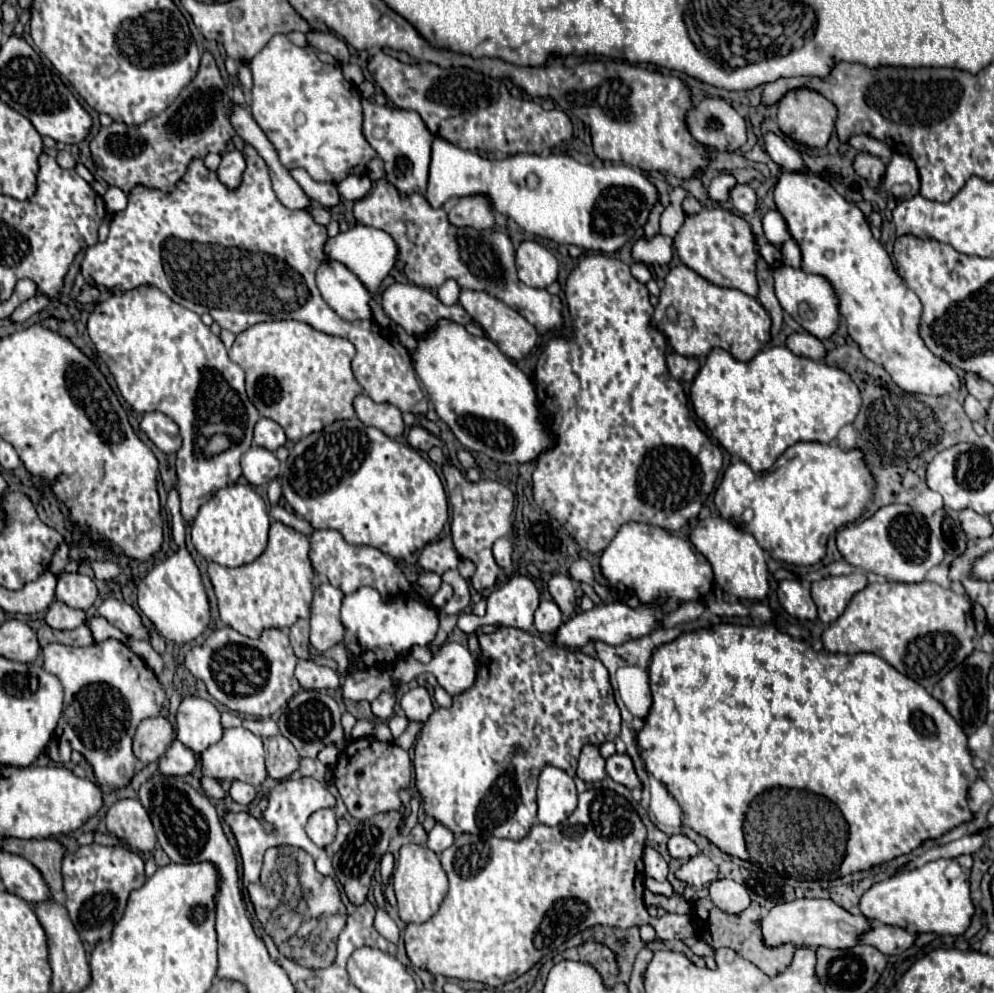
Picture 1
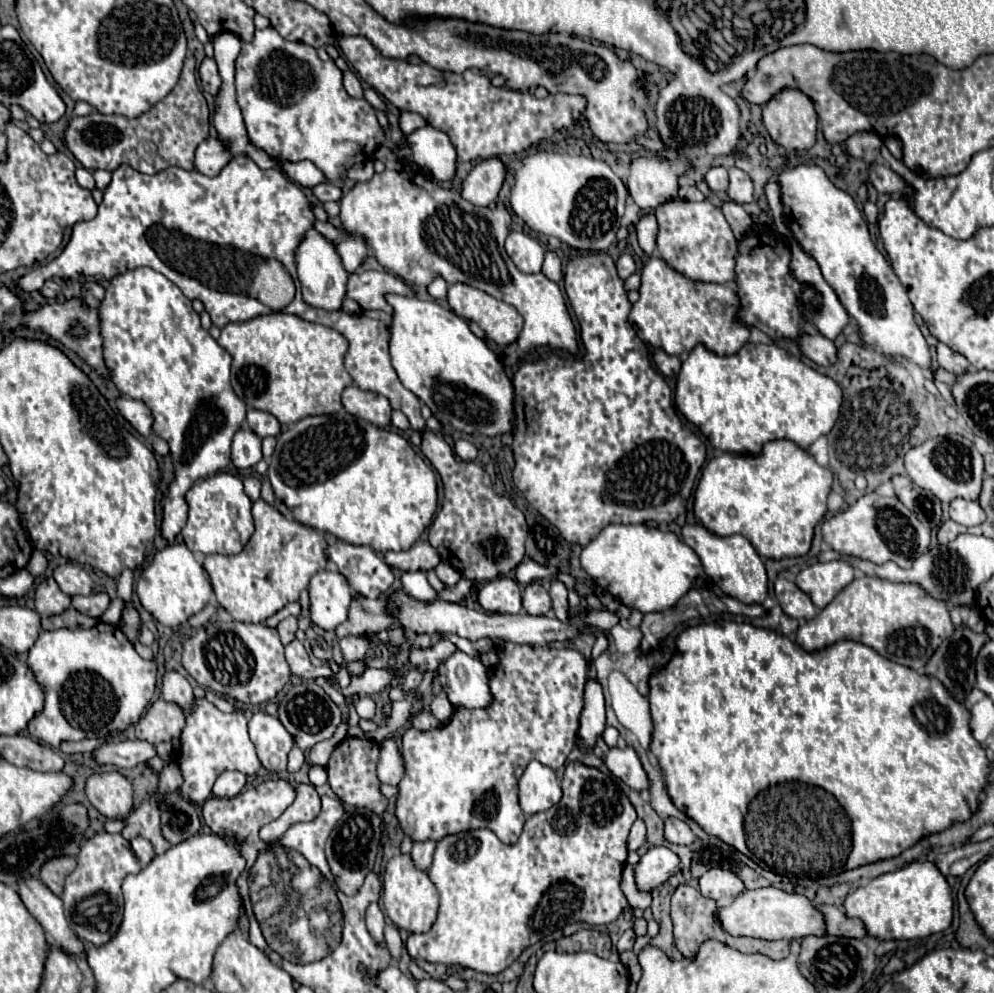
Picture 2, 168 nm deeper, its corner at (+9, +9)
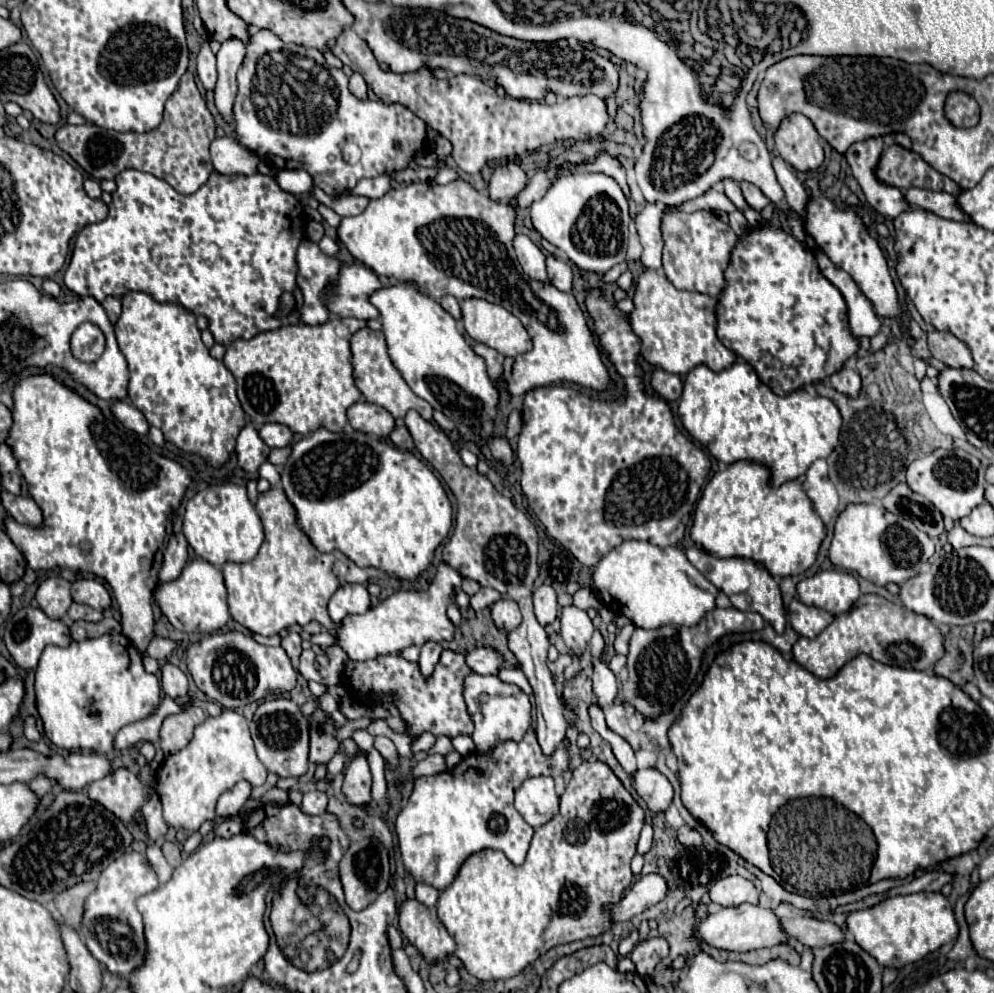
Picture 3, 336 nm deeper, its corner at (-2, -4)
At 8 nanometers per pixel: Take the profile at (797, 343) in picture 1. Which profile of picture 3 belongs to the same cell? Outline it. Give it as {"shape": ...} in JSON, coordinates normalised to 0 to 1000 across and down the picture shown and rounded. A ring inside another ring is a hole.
{"shape":[[[848,369],[840,377],[836,377],[836,389],[852,399],[862,399],[866,393],[866,381],[860,373]]]}

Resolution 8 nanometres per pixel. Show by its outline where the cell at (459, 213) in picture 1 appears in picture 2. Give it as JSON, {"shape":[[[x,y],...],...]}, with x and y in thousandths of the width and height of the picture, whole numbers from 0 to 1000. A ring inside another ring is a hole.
{"shape":[[[501,160],[483,162],[467,180],[465,198],[481,208],[491,208],[499,202],[505,186],[509,182],[509,166]]]}

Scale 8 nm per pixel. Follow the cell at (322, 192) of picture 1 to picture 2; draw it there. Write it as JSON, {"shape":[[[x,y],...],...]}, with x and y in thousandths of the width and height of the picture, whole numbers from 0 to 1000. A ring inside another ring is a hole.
{"shape":[[[322,184],[322,186],[318,186],[316,190],[316,196],[318,196],[318,200],[320,202],[342,202],[344,200],[344,190],[340,188],[340,186],[336,186],[336,184]]]}

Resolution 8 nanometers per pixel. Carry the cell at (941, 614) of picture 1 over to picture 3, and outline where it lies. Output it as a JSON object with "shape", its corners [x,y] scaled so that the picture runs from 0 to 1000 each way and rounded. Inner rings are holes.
{"shape":[[[868,598],[858,614],[840,620],[840,624],[820,642],[804,642],[798,651],[802,669],[818,677],[822,683],[836,683],[856,663],[872,659],[882,667],[912,675],[933,675],[951,659],[951,640],[945,630],[929,618],[919,618],[910,610],[890,604],[882,598]]]}

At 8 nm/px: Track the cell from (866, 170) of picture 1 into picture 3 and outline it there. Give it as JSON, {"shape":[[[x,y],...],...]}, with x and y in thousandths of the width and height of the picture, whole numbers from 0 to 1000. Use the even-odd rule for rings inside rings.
{"shape":[[[914,189],[914,191],[910,191],[910,201],[919,207],[925,207],[925,209],[939,213],[943,218],[949,218],[953,222],[973,222],[973,218],[963,209],[961,197],[951,195],[951,193]]]}

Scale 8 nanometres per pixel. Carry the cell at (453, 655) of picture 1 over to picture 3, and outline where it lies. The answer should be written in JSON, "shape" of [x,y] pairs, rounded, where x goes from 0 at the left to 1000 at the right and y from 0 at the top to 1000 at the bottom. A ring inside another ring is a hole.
{"shape":[[[474,677],[466,687],[466,703],[470,709],[470,717],[478,729],[474,741],[482,757],[490,757],[506,745],[524,745],[526,739],[534,733],[534,709],[530,699],[522,691],[510,689],[500,681]]]}

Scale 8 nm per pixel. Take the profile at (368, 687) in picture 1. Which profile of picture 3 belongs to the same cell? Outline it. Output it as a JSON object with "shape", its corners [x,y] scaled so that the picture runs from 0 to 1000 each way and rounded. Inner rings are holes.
{"shape":[[[478,653],[468,659],[468,667],[476,677],[482,679],[500,679],[504,671],[504,663],[494,653]]]}

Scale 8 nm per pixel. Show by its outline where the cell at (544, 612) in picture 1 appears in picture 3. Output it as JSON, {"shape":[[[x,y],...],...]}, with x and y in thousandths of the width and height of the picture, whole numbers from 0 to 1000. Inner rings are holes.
{"shape":[[[542,590],[536,596],[536,608],[538,608],[538,622],[544,630],[550,630],[560,622],[560,598],[554,590]]]}

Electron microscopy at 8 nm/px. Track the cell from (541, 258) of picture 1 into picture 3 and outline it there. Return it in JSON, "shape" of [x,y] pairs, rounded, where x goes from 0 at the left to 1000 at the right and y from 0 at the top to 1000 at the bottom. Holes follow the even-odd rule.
{"shape":[[[520,236],[516,242],[516,250],[520,254],[520,262],[526,270],[526,274],[532,280],[550,284],[550,270],[548,270],[548,256],[542,252],[542,248],[538,248],[530,238]]]}

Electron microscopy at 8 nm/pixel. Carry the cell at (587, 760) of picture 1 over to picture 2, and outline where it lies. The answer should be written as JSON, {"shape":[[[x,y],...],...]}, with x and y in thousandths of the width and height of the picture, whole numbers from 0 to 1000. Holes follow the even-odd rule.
{"shape":[[[592,684],[588,692],[588,712],[584,720],[584,736],[581,736],[581,750],[596,754],[600,740],[606,740],[610,732],[610,718],[608,718],[608,700],[602,684]]]}

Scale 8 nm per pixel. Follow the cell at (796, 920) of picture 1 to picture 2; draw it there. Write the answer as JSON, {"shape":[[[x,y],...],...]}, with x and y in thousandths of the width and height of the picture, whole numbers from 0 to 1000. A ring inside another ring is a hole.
{"shape":[[[781,893],[748,897],[738,903],[730,913],[720,915],[720,927],[724,934],[738,944],[765,944],[765,946],[807,946],[811,942],[829,942],[827,919],[809,901],[789,899]]]}

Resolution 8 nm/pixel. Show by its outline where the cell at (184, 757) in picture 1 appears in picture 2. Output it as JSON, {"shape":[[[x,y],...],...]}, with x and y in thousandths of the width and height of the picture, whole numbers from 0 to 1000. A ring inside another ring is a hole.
{"shape":[[[123,744],[123,746],[107,746],[103,750],[99,750],[91,764],[95,764],[95,768],[99,770],[115,770],[115,772],[137,772],[137,770],[145,770],[149,764],[153,764],[157,760],[155,752],[149,746],[131,746],[131,744]]]}

